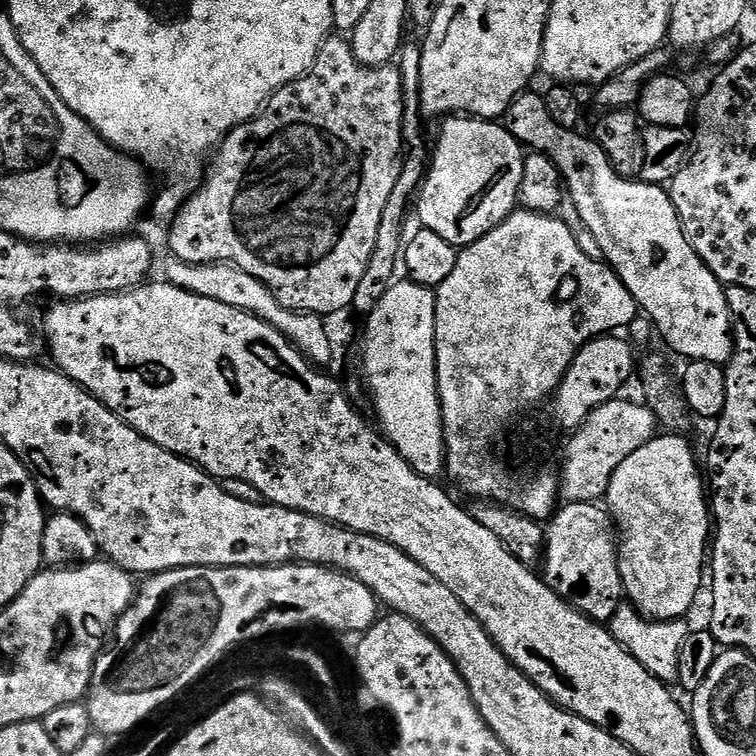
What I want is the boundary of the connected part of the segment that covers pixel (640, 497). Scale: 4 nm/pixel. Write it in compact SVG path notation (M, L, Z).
M658 434L642 450L634 450L618 470L614 470L614 478L608 487L606 497L606 508L610 513L611 523L618 533L618 559L620 561L620 577L624 583L624 590L627 599L633 608L640 615L647 617L651 621L675 621L687 617L687 612L691 610L692 603L696 600L696 595L700 592L700 583L706 580L706 553L710 548L710 504L706 499L706 484L700 481L700 472L696 469L696 456L692 453L692 448L687 444L685 437L680 434Z

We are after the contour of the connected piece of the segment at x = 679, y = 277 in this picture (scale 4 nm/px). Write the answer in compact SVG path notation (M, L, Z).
M525 90L514 98L514 102L510 102L508 111L505 112L502 117L502 123L504 127L507 128L508 133L525 149L546 154L546 158L550 158L554 162L554 166L558 166L563 187L566 189L567 199L568 196L572 199L572 204L576 207L577 218L584 223L585 230L592 235L593 242L600 247L601 253L599 252L599 255L603 257L608 267L616 271L618 278L626 286L626 290L630 290L630 294L636 299L639 311L643 313L643 315L645 312L645 314L652 319L652 324L660 331L661 338L664 339L678 355L685 356L685 361L701 360L702 362L714 362L721 366L727 365L729 361L731 361L734 351L732 315L728 309L728 294L725 285L721 284L719 278L702 262L702 258L698 258L694 246L690 246L690 242L686 242L686 234L682 230L682 222L674 210L674 202L672 201L671 195L659 184L645 184L644 181L639 178L629 178L619 175L616 167L610 162L610 158L606 158L602 146L597 144L595 139L588 137L587 140L586 137L579 136L579 131L558 126L558 122L554 122L554 118L550 118L550 110L546 106L544 96L541 95L541 93L538 94L532 91L533 90Z

